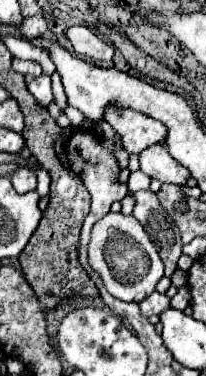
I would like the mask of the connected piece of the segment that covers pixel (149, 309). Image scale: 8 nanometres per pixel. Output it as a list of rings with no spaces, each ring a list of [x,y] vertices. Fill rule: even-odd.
[[[150,293],[142,303],[140,303],[140,311],[142,315],[150,317],[150,315],[160,315],[164,313],[164,309],[170,309],[170,297],[164,293]]]

